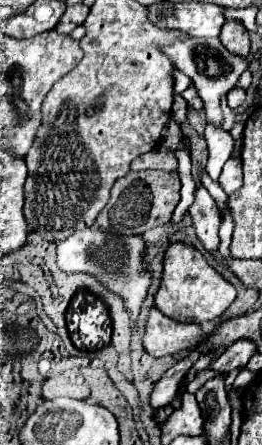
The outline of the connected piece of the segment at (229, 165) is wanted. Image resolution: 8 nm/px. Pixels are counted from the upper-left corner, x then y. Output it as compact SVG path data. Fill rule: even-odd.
M228 159L226 165L222 167L222 175L220 175L220 187L224 189L226 195L234 195L240 191L244 177L242 177L242 163L240 159Z

